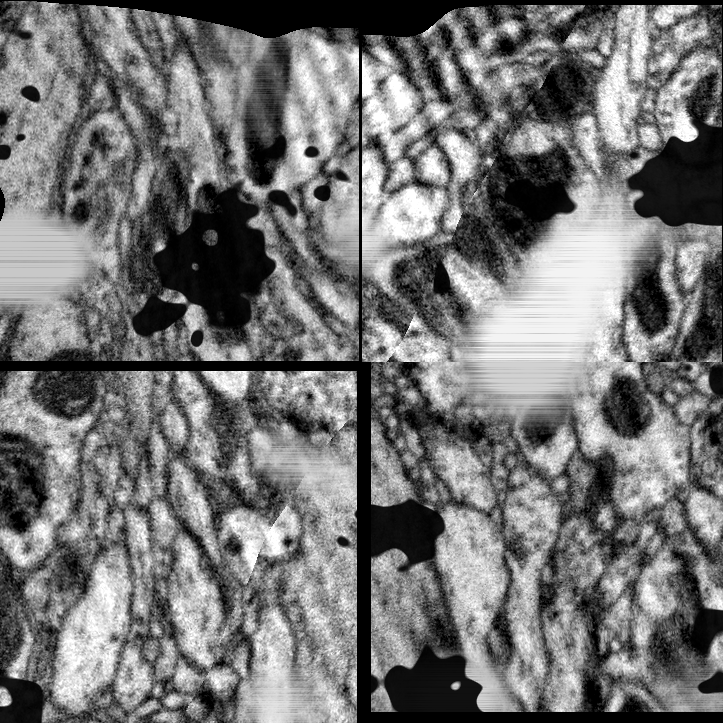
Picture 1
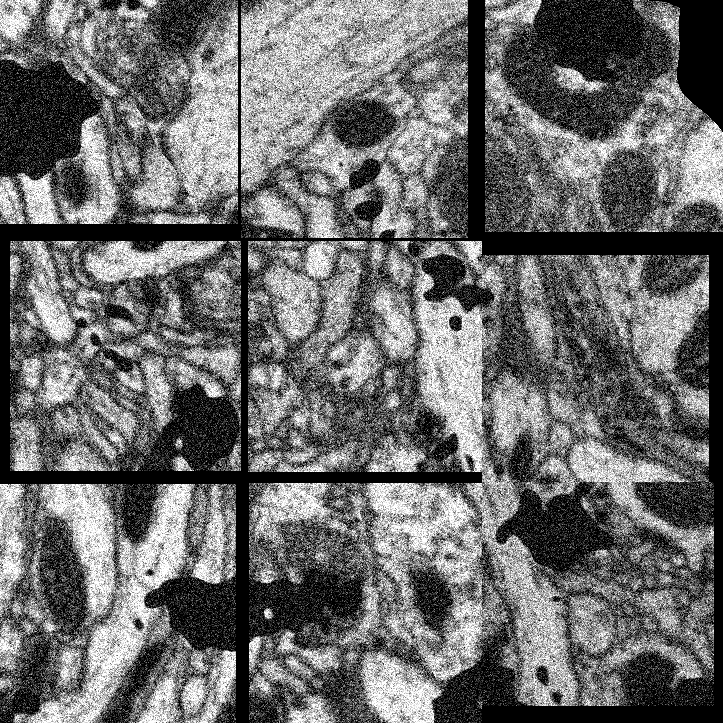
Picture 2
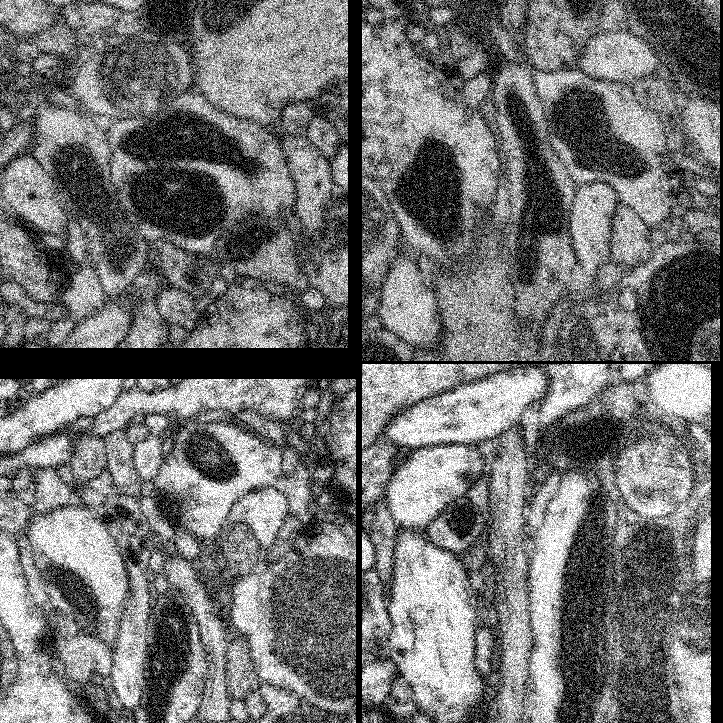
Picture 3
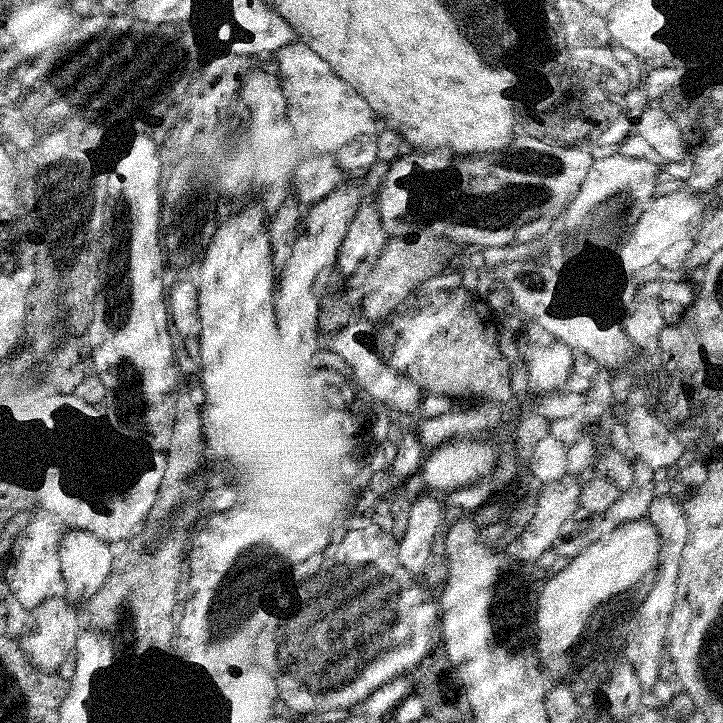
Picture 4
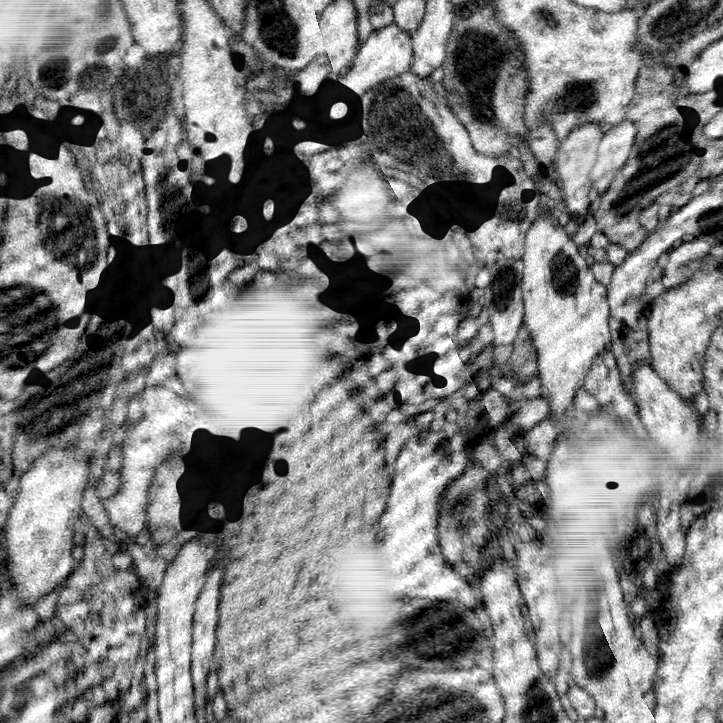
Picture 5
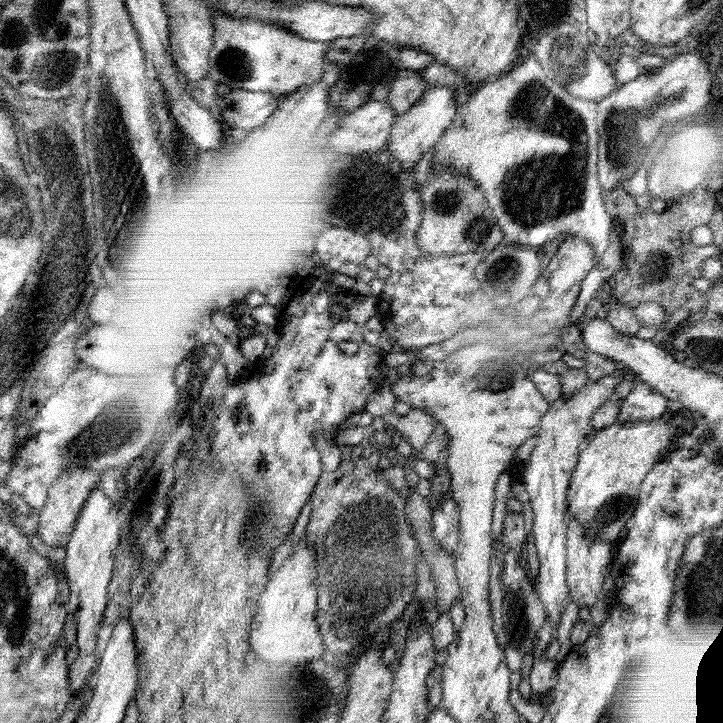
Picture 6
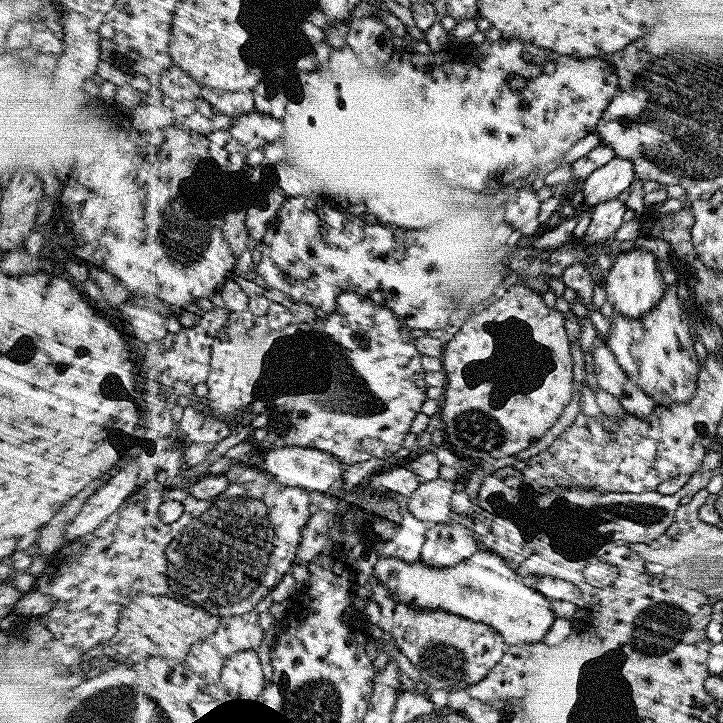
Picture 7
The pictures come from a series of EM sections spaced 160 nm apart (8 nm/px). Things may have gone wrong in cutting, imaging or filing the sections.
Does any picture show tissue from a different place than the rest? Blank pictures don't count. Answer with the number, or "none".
7

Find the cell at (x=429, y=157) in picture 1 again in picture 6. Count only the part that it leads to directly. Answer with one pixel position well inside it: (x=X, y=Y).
(x=408, y=87)

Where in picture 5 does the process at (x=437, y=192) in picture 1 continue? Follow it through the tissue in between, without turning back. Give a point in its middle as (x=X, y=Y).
(x=387, y=53)

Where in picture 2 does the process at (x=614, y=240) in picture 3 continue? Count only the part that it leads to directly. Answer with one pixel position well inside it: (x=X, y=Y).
(x=591, y=620)

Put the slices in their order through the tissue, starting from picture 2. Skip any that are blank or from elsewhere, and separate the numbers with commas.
2, 4, 3, 6, 5, 1

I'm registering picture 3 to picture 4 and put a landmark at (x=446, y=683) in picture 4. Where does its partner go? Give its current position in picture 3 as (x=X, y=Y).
(x=232, y=684)

